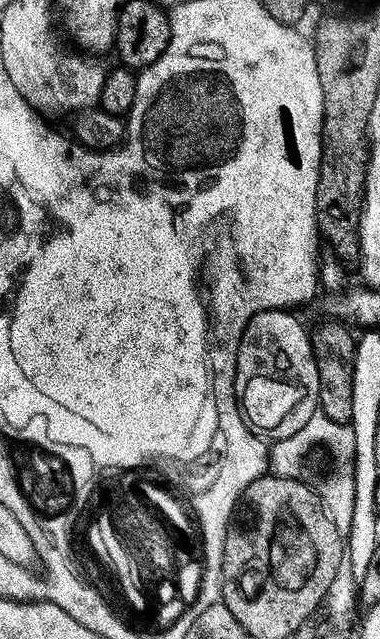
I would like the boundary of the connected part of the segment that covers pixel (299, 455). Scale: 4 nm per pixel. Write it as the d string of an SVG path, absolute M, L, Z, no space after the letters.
M317 411L302 423L302 431L294 435L279 438L270 449L270 467L277 475L282 477L295 476L306 455L312 449L312 445L324 445L325 449L332 453L332 474L318 485L321 501L324 502L326 515L330 515L330 523L341 535L347 535L350 531L350 523L354 510L354 479L352 478L352 465L355 459L354 435L349 424L334 423L330 415Z

